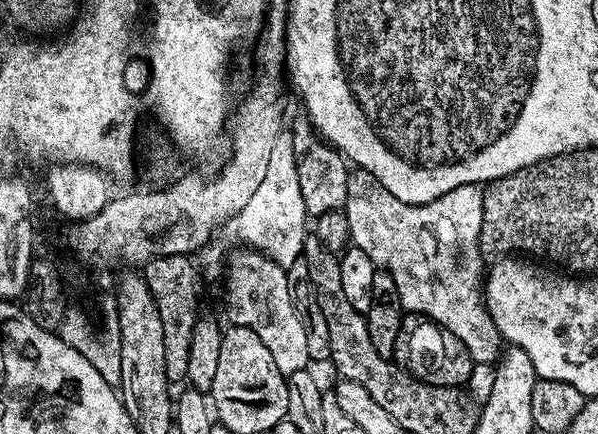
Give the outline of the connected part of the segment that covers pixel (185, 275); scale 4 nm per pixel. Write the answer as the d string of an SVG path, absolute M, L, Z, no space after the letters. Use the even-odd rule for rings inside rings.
M187 255L158 257L143 264L142 274L162 317L162 337L166 353L166 377L170 381L183 380L188 373L190 337L198 318L196 306L200 303L200 275L197 264Z

